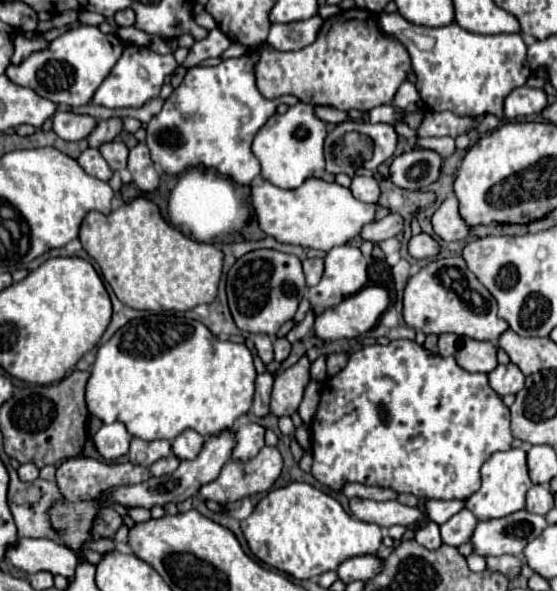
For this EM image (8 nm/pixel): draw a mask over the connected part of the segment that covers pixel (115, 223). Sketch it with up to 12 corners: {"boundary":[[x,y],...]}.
{"boundary":[[142,197],[80,241],[132,309],[212,303],[222,251]]}

